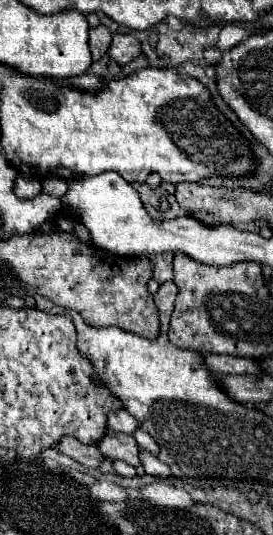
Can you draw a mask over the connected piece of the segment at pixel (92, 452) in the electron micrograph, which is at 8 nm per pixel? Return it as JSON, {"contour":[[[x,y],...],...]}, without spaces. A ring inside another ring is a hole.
{"contour":[[[63,437],[57,451],[75,459],[75,461],[79,461],[81,465],[85,465],[89,469],[97,469],[105,459],[105,455],[99,451],[97,445],[83,445],[83,443],[75,441],[73,437]]]}

